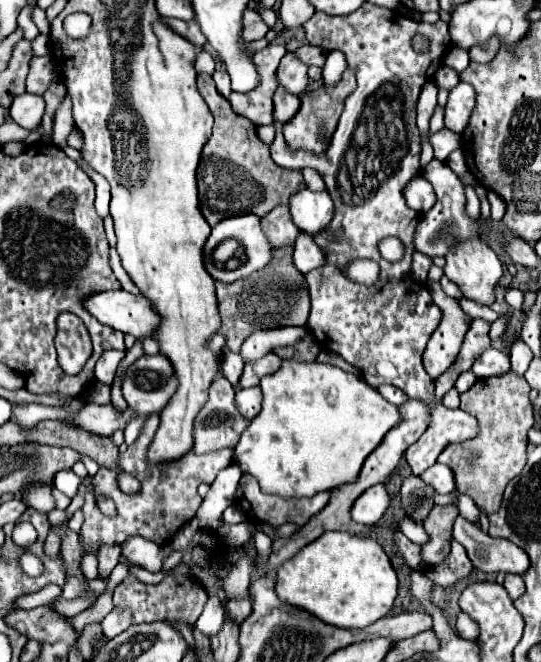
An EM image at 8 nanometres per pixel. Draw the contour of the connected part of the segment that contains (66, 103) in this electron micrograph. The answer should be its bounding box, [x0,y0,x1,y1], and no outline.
[53,98,75,148]

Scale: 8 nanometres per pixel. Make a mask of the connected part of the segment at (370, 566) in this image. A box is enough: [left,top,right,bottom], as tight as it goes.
[275,532,397,628]

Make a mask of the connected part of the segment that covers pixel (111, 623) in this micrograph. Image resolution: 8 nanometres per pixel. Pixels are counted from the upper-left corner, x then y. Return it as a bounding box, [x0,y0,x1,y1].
[101,608,131,638]

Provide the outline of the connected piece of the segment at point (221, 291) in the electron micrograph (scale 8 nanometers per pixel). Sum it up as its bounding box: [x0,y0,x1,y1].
[217,246,309,352]

